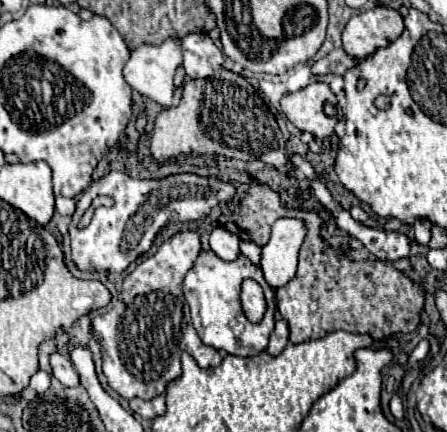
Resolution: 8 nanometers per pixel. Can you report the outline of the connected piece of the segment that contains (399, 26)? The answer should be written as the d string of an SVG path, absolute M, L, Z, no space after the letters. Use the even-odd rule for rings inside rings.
M375 6L355 14L343 32L343 50L349 56L367 58L403 32L403 18L397 10Z

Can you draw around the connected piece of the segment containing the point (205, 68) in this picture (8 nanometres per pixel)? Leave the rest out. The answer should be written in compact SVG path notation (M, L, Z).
M189 34L181 42L183 68L189 78L209 78L223 64L223 52L207 34Z

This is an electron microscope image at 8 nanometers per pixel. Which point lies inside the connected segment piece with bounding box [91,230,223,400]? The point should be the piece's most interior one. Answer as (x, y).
(142, 337)

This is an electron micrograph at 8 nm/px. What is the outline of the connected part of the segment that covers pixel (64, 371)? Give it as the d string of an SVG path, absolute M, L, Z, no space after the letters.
M55 352L51 356L51 368L53 368L53 376L63 382L65 386L77 386L79 384L79 376L73 368L73 364L69 362L69 358L65 358L63 354Z

